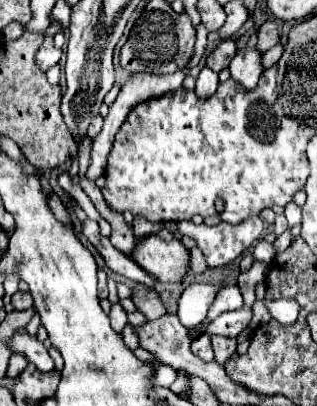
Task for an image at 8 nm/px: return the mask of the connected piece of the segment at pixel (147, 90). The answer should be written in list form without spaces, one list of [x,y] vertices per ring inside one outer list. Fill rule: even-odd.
[[[199,26],[199,28],[197,28],[197,42],[195,42],[193,58],[191,58],[191,62],[189,62],[183,70],[179,70],[179,72],[175,72],[175,74],[167,74],[167,76],[155,76],[155,74],[133,74],[133,76],[131,76],[131,78],[121,86],[121,92],[119,92],[117,100],[109,106],[109,114],[105,116],[105,124],[103,124],[103,130],[101,130],[99,138],[93,140],[95,146],[93,146],[93,152],[91,152],[91,166],[89,166],[89,170],[87,170],[87,178],[97,180],[97,178],[103,174],[103,166],[107,164],[107,150],[111,150],[111,140],[115,138],[119,126],[125,122],[125,118],[127,118],[127,114],[131,112],[131,108],[133,108],[135,104],[139,104],[139,102],[145,102],[145,100],[151,98],[151,96],[155,98],[155,96],[165,94],[165,92],[169,92],[169,90],[177,90],[177,88],[181,88],[181,84],[183,84],[185,76],[189,74],[189,70],[191,70],[193,66],[197,66],[199,60],[205,56],[205,46],[207,46],[207,28]]]

